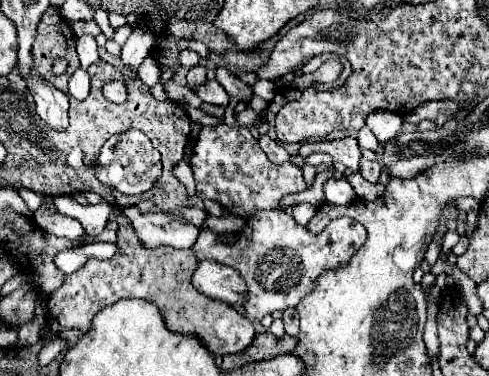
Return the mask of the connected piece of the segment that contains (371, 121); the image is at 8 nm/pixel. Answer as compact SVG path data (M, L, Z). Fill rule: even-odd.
M372 111L372 115L368 115L366 119L366 125L380 143L386 143L392 137L396 137L396 133L400 131L402 117L392 111Z

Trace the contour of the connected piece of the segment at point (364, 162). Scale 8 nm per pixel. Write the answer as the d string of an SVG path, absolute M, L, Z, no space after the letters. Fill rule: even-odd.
M360 159L360 175L370 181L370 183L376 183L378 181L378 175L380 175L382 167L378 161L368 161L368 159Z

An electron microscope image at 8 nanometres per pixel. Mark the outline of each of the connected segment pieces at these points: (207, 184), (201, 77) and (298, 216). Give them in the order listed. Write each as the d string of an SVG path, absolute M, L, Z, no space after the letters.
M226 123L202 127L190 157L190 165L196 179L196 195L200 199L218 201L226 211L240 217L248 217L258 209L278 209L286 195L306 189L302 169L290 161L280 165L270 163L246 127L232 129Z
M196 65L188 71L188 87L194 87L194 85L200 85L206 81L206 73L208 73L208 67L204 65Z
M308 203L294 205L294 219L298 225L306 225L314 217L314 213L316 213L316 207L312 207Z

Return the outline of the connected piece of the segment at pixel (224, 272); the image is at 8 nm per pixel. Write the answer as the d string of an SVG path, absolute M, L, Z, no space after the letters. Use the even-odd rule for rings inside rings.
M200 261L192 275L192 285L202 295L230 305L242 305L246 301L246 283L240 273L216 261Z

